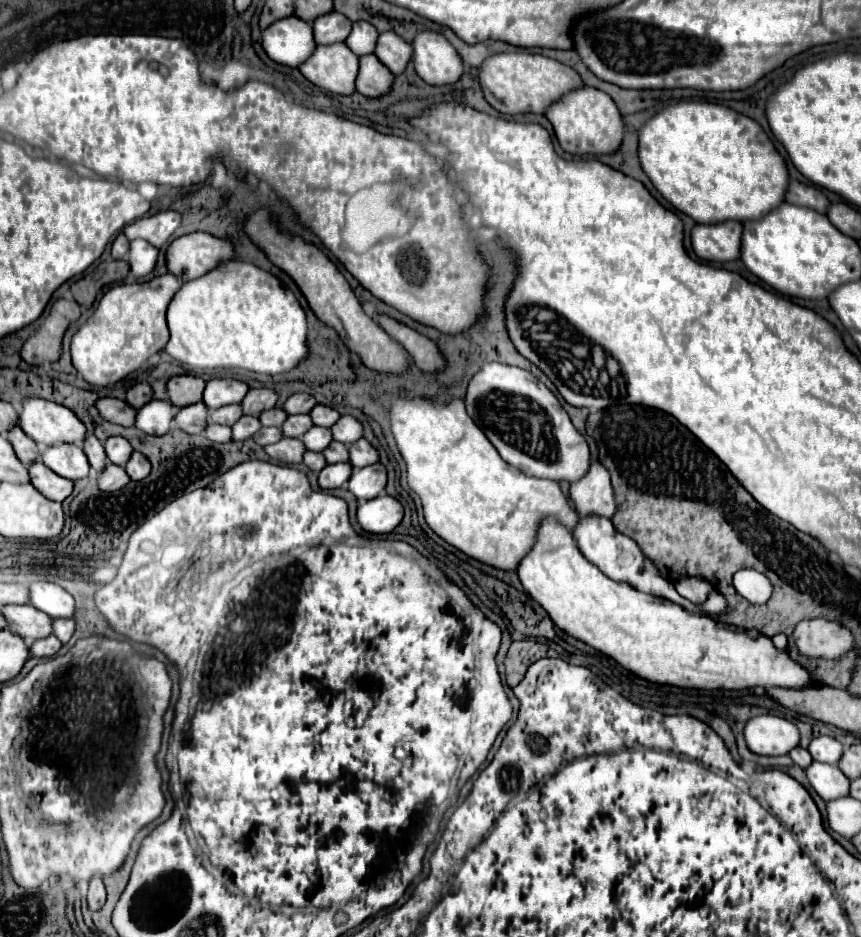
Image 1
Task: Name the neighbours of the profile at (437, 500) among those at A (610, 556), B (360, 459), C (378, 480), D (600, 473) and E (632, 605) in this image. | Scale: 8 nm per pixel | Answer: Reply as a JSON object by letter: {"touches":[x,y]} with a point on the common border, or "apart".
{"A":{"touches":[576,524]},"B":"apart","C":"apart","D":{"touches":[573,506]},"E":{"touches":[537,534]}}

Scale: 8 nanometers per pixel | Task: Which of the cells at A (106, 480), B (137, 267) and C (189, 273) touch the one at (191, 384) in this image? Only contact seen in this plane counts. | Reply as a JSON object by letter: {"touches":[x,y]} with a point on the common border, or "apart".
{"A":"apart","B":"apart","C":"apart"}

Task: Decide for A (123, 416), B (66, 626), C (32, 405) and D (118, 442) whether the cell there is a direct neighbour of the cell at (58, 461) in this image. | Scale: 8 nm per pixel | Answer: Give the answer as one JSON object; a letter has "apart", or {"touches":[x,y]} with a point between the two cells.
{"A":"apart","B":"apart","C":{"touches":[62,443]},"D":"apart"}

